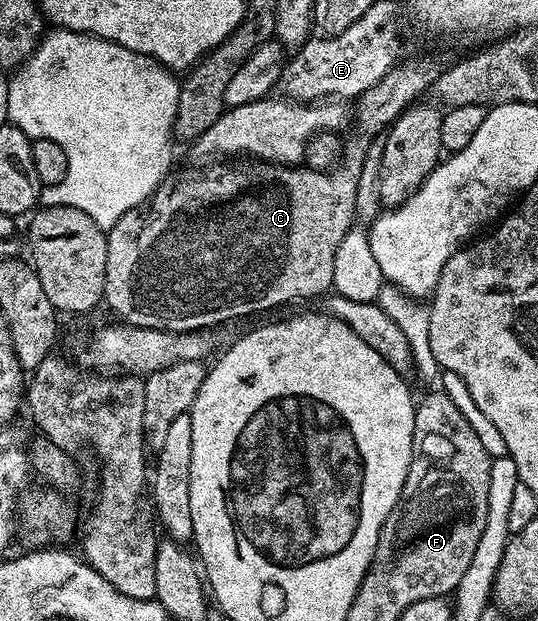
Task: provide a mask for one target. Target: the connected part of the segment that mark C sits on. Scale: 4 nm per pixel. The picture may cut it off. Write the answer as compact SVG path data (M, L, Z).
M411 57L408 59L400 60L399 64L395 66L394 69L390 69L385 75L385 79L381 79L381 83L373 83L373 87L369 87L369 91L365 91L357 99L357 104L359 106L354 106L353 109L353 125L354 128L359 128L359 134L356 137L346 138L345 144L343 146L343 154L341 158L341 164L338 167L331 169L326 172L319 172L315 169L308 167L292 167L289 165L277 165L274 163L243 163L247 165L235 165L239 163L207 163L204 169L191 169L188 173L183 173L180 177L172 176L170 179L163 182L158 189L155 190L154 195L150 199L143 202L143 204L136 207L136 209L130 209L125 211L125 215L121 215L121 219L117 219L117 223L113 223L111 229L106 230L107 235L107 254L105 255L105 291L103 292L103 301L105 305L108 305L113 312L116 313L118 320L120 322L126 323L128 325L136 325L142 329L168 329L171 333L192 333L194 329L211 329L219 325L222 321L235 321L238 317L247 317L250 313L263 313L266 309L275 309L278 305L287 305L290 301L307 301L310 297L316 297L316 299L322 298L324 295L330 294L333 289L334 277L334 259L337 256L337 249L341 245L342 239L345 238L346 233L351 229L352 226L356 224L357 214L355 208L357 207L357 183L361 179L361 171L368 164L367 162L367 148L371 145L371 137L378 138L380 134L384 132L390 125L394 123L398 117L400 117L406 109L412 108L420 100L419 97L422 93L426 94L430 90L432 83L439 78L440 73L443 72L445 68L444 62L439 62L435 57Z

